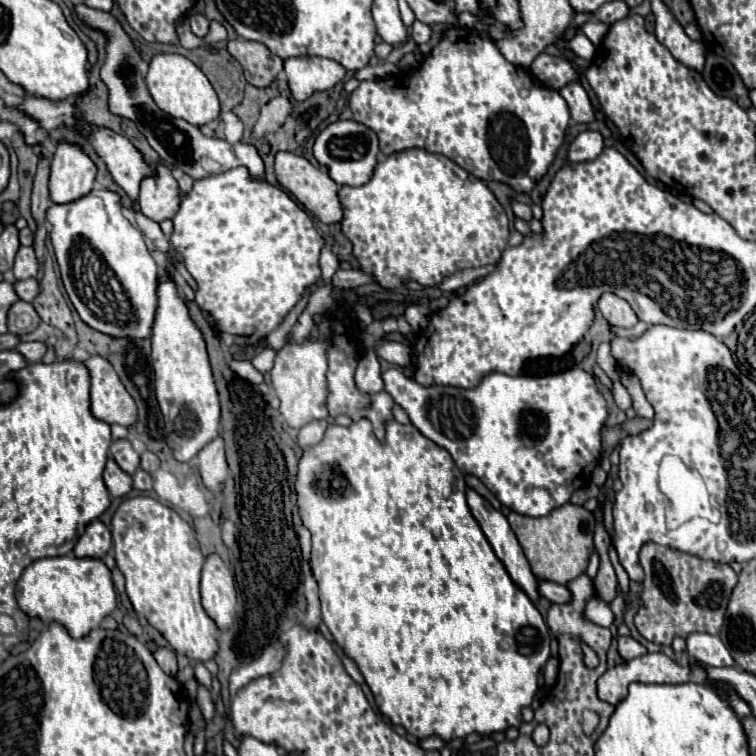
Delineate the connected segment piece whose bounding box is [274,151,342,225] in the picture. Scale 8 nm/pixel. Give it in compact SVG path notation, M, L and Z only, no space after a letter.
M280 151L276 155L276 179L278 183L312 215L316 215L322 223L326 225L332 225L332 223L338 223L342 219L342 207L340 207L340 201L338 201L338 185L330 179L330 175L320 169L320 167L314 167L308 159L300 157L300 155L294 155L294 153L288 153L288 151Z

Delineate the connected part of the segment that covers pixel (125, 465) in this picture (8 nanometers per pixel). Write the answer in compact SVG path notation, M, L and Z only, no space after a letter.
M118 439L112 441L110 445L110 455L114 457L114 461L118 463L118 467L122 471L126 471L128 475L134 475L134 471L140 467L140 455L132 449L128 439Z

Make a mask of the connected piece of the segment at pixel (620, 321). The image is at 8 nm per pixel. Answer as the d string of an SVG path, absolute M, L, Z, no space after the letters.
M602 293L602 297L598 299L598 309L602 311L602 315L606 317L606 321L610 325L618 325L618 327L634 327L638 323L634 309L630 307L630 303L614 293Z

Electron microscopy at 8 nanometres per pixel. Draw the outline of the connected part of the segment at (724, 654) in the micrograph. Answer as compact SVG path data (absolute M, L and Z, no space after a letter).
M690 633L686 637L686 651L690 657L712 667L734 667L734 659L716 635Z

